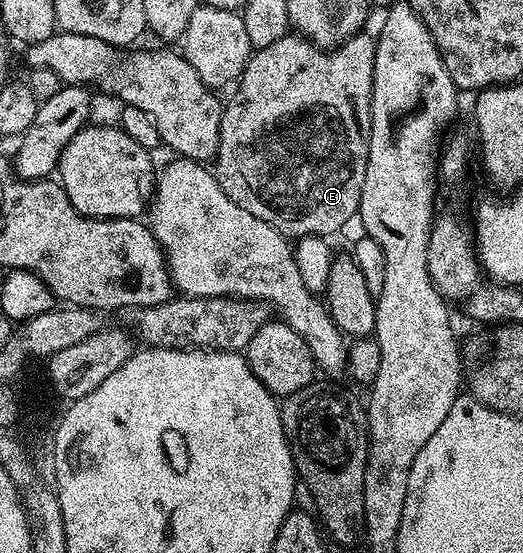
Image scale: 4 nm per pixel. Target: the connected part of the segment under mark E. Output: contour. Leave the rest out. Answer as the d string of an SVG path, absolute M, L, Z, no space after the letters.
M290 34L279 38L279 42L272 42L271 46L263 46L256 49L253 55L249 57L247 66L241 71L240 80L236 81L235 88L238 92L234 94L233 101L224 105L221 113L221 129L219 130L219 146L217 147L217 155L215 157L215 175L219 186L227 194L227 198L231 198L231 202L235 202L239 206L243 206L243 210L247 210L247 214L255 214L255 218L263 218L263 222L267 222L267 226L275 226L275 230L279 230L287 238L300 238L302 236L323 236L332 237L332 232L337 232L349 219L357 216L357 207L359 206L359 198L363 190L363 178L367 178L367 150L369 149L369 131L371 130L371 94L373 93L373 75L375 74L375 50L377 49L377 41L372 35L358 34L351 37L347 43L339 45L338 48L326 50L316 48L309 40L300 34Z

